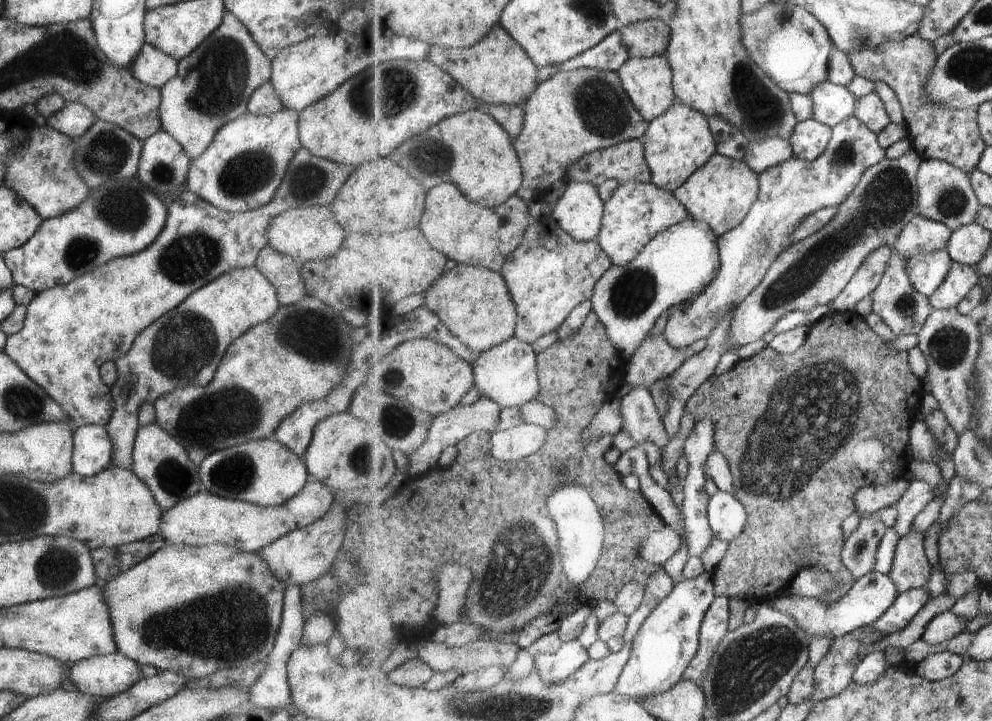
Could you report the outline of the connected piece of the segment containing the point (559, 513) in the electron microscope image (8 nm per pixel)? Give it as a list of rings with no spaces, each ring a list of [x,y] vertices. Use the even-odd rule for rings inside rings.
[[[579,483],[561,484],[556,490],[557,492],[549,498],[547,506],[559,528],[561,558],[563,558],[561,562],[569,576],[570,584],[581,587],[588,582],[603,552],[606,535],[604,518],[586,486]]]

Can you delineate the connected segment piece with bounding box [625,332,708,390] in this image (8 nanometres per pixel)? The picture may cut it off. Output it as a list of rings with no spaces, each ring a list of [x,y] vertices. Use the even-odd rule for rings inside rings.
[[[663,332],[654,338],[648,336],[627,362],[625,383],[645,385],[651,390],[654,383],[671,376],[686,360],[705,350],[707,345],[708,339],[703,339],[691,347],[674,349],[663,338]]]

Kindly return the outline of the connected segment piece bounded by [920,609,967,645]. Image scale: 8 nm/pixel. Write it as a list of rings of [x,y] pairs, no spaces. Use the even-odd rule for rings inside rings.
[[[949,609],[943,614],[933,616],[933,620],[923,626],[923,636],[921,642],[931,644],[941,644],[945,640],[951,640],[961,633],[965,633],[965,626],[967,623],[956,617],[955,613]]]

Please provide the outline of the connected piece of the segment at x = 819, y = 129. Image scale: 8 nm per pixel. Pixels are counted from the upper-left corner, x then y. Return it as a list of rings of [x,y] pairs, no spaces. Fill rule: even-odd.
[[[811,118],[796,126],[789,141],[797,157],[812,161],[827,150],[831,137],[832,127]]]

